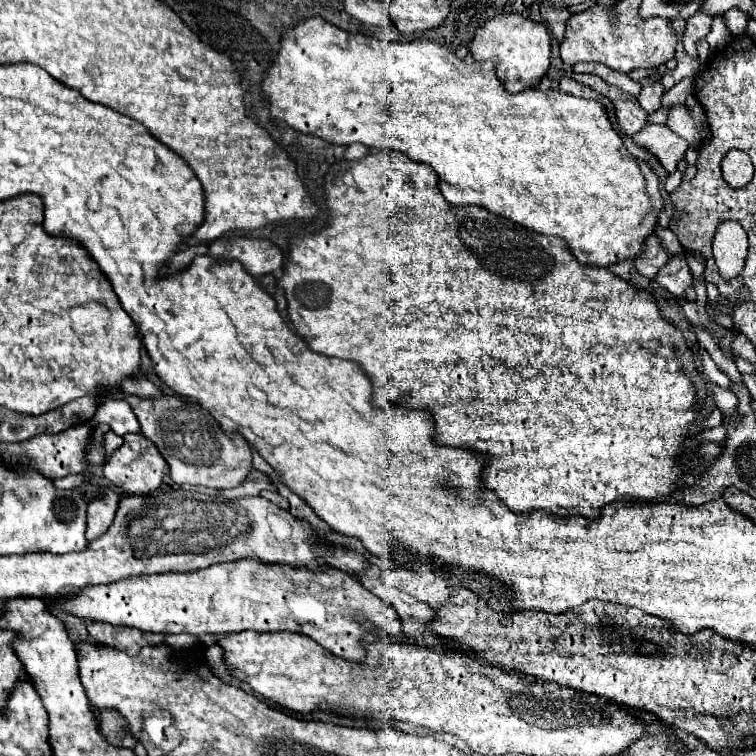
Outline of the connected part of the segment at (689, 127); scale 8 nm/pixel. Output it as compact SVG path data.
M674 105L674 109L670 111L668 115L668 121L666 125L680 137L684 137L688 143L692 145L698 145L700 143L700 133L698 133L698 127L690 115L690 109L684 105Z

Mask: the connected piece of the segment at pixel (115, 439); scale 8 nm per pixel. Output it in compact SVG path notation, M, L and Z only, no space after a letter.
M108 431L108 433L106 433L106 437L104 437L106 457L110 457L110 455L114 453L114 449L116 449L116 447L120 447L120 445L122 445L122 437L120 437L120 435L116 435L114 431Z

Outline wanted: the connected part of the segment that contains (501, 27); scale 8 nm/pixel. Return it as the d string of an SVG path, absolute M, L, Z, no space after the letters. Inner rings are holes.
M496 15L476 31L470 53L474 61L494 61L498 79L504 83L506 91L520 93L536 87L546 75L550 65L550 35L542 23L534 23L522 15Z

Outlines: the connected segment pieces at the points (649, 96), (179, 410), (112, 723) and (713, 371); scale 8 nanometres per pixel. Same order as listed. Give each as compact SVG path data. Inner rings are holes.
M660 83L650 85L650 87L644 87L644 89L642 89L642 93L638 95L638 101L640 101L642 109L644 109L646 113L656 113L656 111L660 109L658 99L660 99L660 95L662 95L662 93L664 93L664 89L662 89L662 85L660 85Z
M118 391L114 399L126 399L140 421L142 435L148 437L164 455L170 467L170 477L178 485L202 485L210 489L232 489L248 479L252 467L252 449L240 435L226 435L214 417L194 401L180 397L140 399L122 395Z
M100 710L100 729L108 743L134 749L136 737L128 731L124 718L115 710Z
M700 349L700 359L702 359L702 369L704 369L704 373L708 375L708 379L712 381L712 383L716 383L718 387L724 387L724 389L728 389L730 387L730 381L728 381L728 377L714 365L714 361L712 361L712 357L704 351L704 349Z

